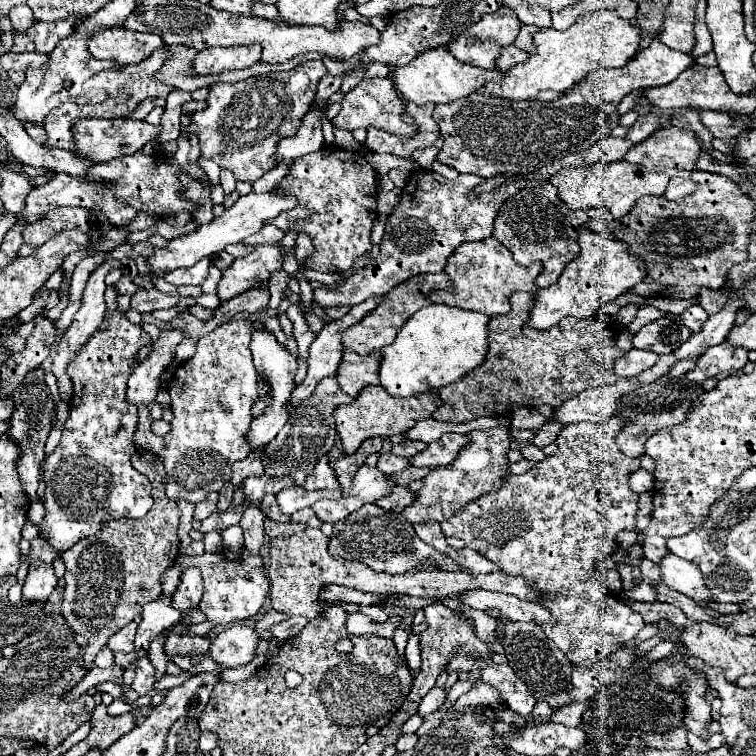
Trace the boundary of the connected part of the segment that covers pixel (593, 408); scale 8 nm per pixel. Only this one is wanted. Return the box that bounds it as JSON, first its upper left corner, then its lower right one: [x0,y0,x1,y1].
[555,379,635,427]

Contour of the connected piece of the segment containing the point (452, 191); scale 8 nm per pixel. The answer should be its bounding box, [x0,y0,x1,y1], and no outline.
[313,169,533,307]

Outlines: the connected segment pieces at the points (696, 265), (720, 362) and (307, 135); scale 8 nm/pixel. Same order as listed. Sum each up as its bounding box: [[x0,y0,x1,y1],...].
[[583,171,753,299],[683,345,747,385],[275,107,323,165]]

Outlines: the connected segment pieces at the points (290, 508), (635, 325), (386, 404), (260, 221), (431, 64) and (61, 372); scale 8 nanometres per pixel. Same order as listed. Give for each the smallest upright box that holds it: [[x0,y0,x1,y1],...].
[[277,487,341,515],[629,305,665,335],[333,387,439,455],[147,193,297,271],[391,47,503,105],[53,259,121,401]]

